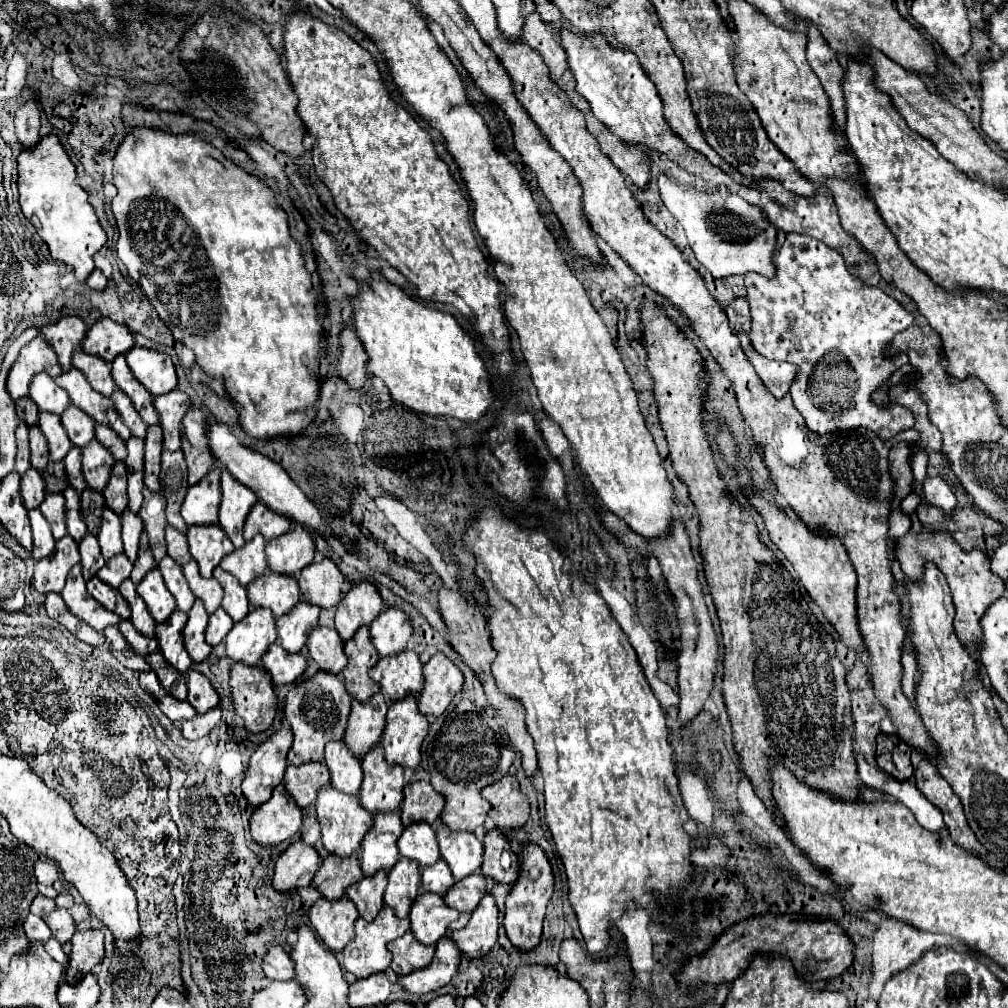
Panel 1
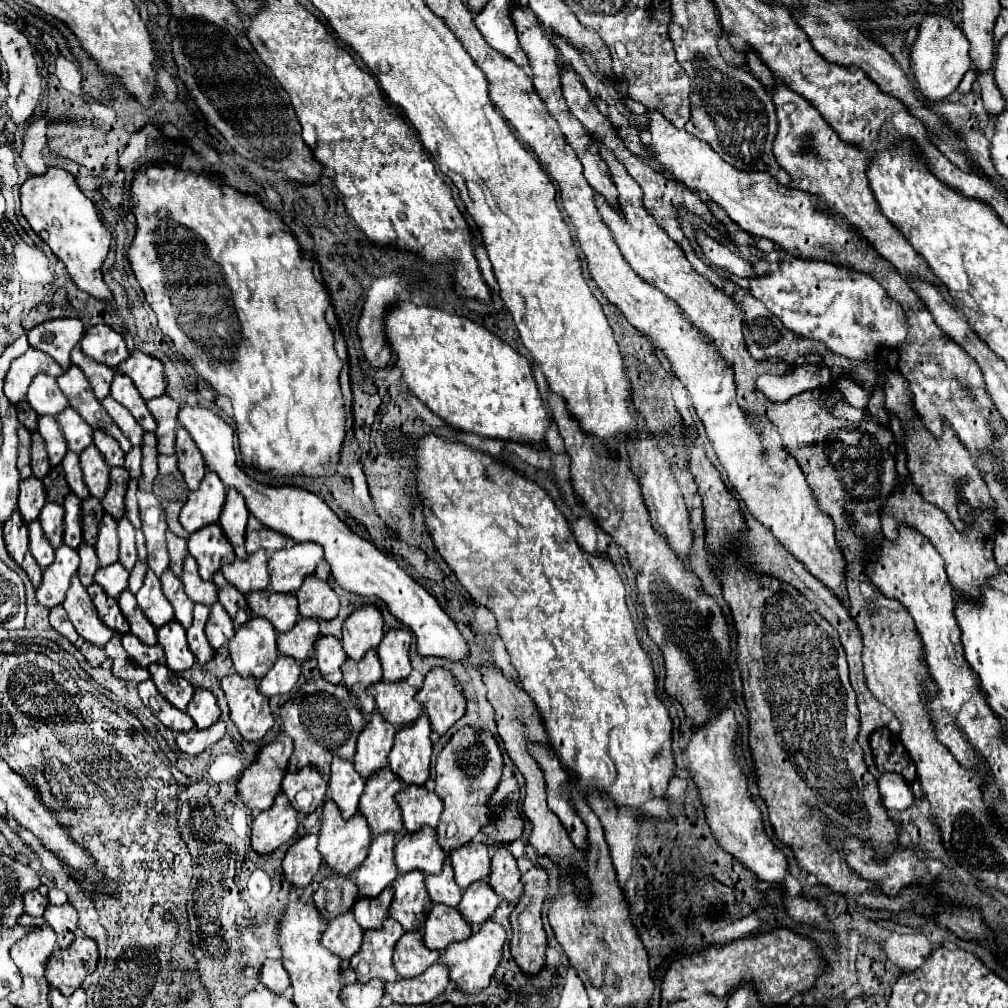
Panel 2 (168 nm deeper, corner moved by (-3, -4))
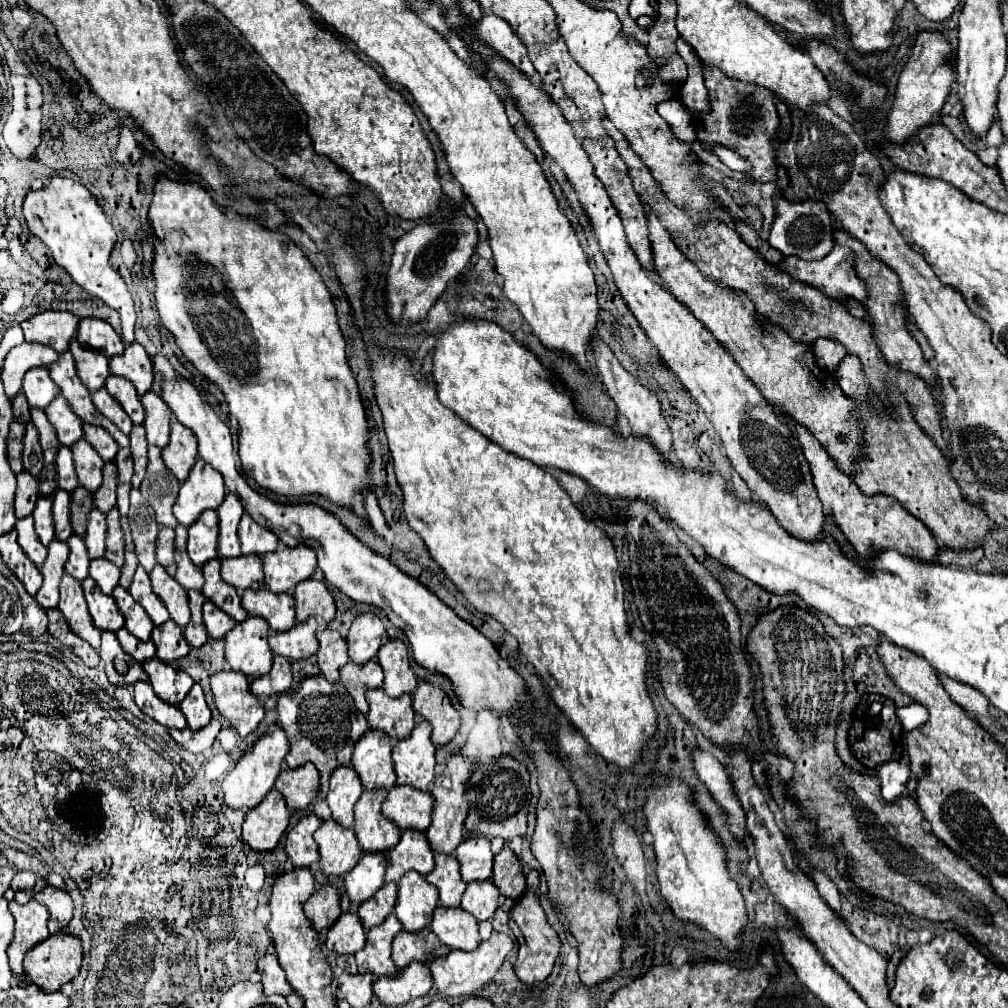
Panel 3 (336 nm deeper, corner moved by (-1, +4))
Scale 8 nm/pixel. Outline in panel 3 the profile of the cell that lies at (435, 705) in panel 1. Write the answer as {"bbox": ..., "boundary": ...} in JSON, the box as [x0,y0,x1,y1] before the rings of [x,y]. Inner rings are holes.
{"bbox":[413,681,461,745],"boundary":[[[429,681],[419,683],[419,687],[415,689],[413,709],[433,725],[431,741],[435,745],[449,743],[455,731],[459,729],[459,719],[461,719],[459,711],[453,707],[449,695],[441,687]]]}

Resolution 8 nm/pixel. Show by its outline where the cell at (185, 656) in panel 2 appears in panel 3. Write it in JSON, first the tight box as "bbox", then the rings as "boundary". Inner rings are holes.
{"bbox":[151,621,189,663],"boundary":[[[167,621],[159,627],[153,629],[151,633],[151,641],[157,647],[157,657],[165,663],[171,663],[175,659],[181,659],[189,653],[189,643],[183,637],[183,631],[179,625],[175,625],[175,621]]]}

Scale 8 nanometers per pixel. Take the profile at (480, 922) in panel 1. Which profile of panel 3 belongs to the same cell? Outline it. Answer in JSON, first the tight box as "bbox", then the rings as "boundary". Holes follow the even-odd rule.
{"bbox":[429,931,513,997],"boundary":[[[493,931],[491,939],[481,941],[475,951],[459,951],[459,949],[453,949],[453,951],[449,951],[449,955],[445,955],[445,957],[435,957],[435,959],[429,963],[429,969],[431,969],[433,981],[435,981],[437,989],[439,989],[439,993],[443,993],[443,995],[447,995],[447,997],[471,995],[471,993],[475,993],[477,989],[481,989],[487,981],[491,981],[491,977],[493,977],[495,971],[501,967],[503,959],[509,955],[511,949],[513,949],[513,941],[511,941],[505,933]]]}

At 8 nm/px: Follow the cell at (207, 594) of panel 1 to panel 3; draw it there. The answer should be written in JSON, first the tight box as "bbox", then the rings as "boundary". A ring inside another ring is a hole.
{"bbox":[175,525,205,591],"boundary":[[[177,525],[175,533],[177,533],[177,537],[175,537],[175,561],[177,561],[177,575],[175,575],[175,579],[187,591],[189,589],[201,591],[203,583],[205,583],[205,577],[203,577],[201,569],[193,565],[193,561],[189,559],[189,555],[185,551],[185,547],[187,547],[187,527]]]}

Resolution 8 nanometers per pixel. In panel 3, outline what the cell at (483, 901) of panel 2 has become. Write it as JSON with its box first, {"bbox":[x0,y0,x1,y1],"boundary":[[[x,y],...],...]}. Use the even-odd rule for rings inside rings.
{"bbox":[461,879,499,921],"boundary":[[[491,879],[487,881],[471,881],[461,899],[461,909],[471,913],[477,921],[487,921],[493,917],[499,907],[499,889]]]}

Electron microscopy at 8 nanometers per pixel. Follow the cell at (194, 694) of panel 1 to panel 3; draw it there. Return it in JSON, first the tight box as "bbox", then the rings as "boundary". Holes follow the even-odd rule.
{"bbox":[179,683,211,729],"boundary":[[[195,683],[191,687],[191,693],[183,699],[179,709],[183,711],[183,715],[187,719],[187,725],[191,729],[201,729],[211,721],[211,709],[205,701],[205,695],[203,695],[203,689],[201,689],[199,683]]]}

